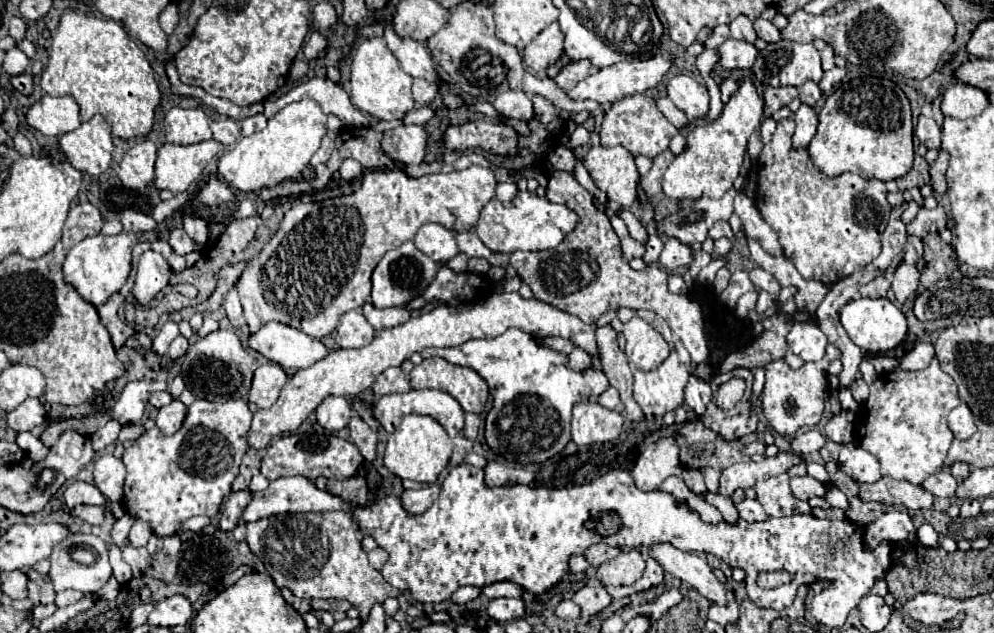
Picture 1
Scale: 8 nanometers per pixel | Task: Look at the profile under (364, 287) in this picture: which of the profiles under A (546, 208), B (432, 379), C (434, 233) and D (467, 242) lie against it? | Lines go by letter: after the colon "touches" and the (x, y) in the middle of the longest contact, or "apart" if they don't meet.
A: touches (482, 209)
B: apart
C: touches (433, 222)
D: touches (464, 230)

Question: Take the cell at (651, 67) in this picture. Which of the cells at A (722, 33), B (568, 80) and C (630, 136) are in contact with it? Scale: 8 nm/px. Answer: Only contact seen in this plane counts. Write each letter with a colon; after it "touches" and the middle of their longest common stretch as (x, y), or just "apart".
A: apart
B: touches (579, 80)
C: touches (627, 96)

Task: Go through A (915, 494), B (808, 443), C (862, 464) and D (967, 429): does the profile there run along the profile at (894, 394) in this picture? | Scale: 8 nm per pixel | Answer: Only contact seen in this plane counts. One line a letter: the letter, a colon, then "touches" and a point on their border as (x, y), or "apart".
A: touches (900, 479)
B: apart
C: touches (872, 456)
D: touches (947, 422)

